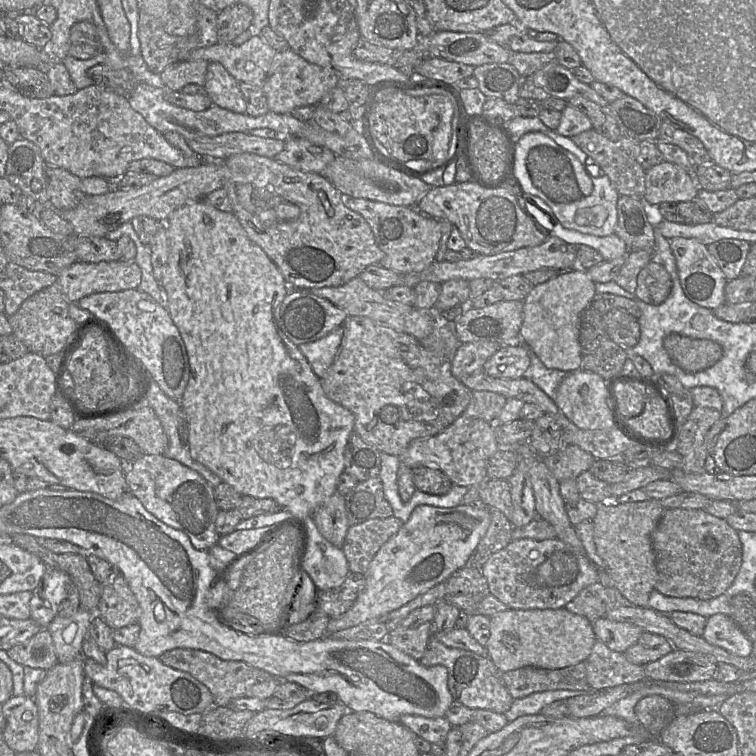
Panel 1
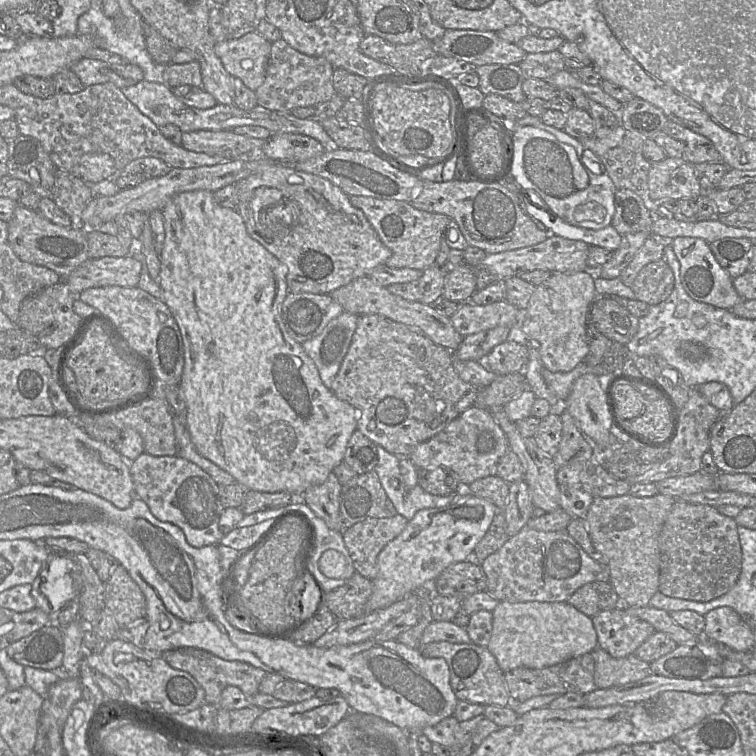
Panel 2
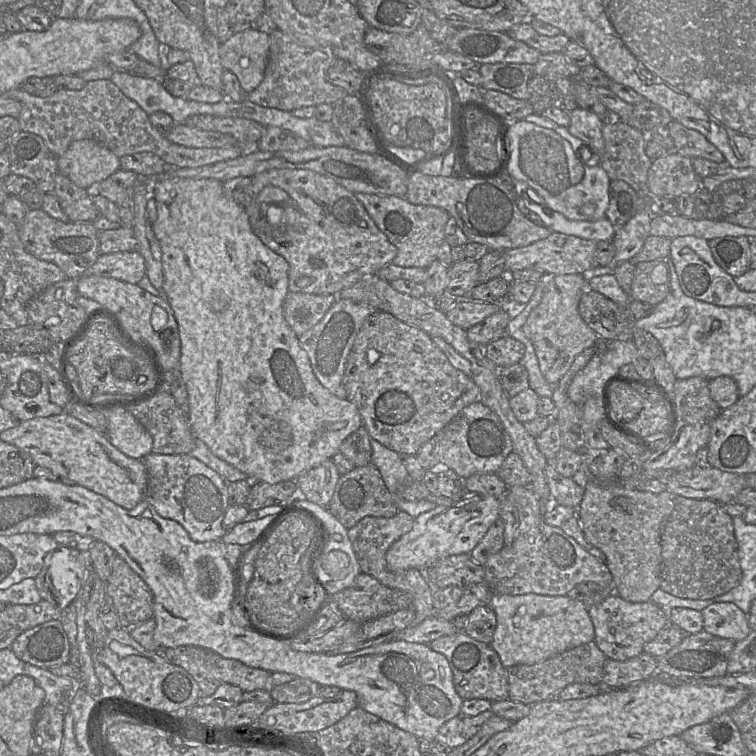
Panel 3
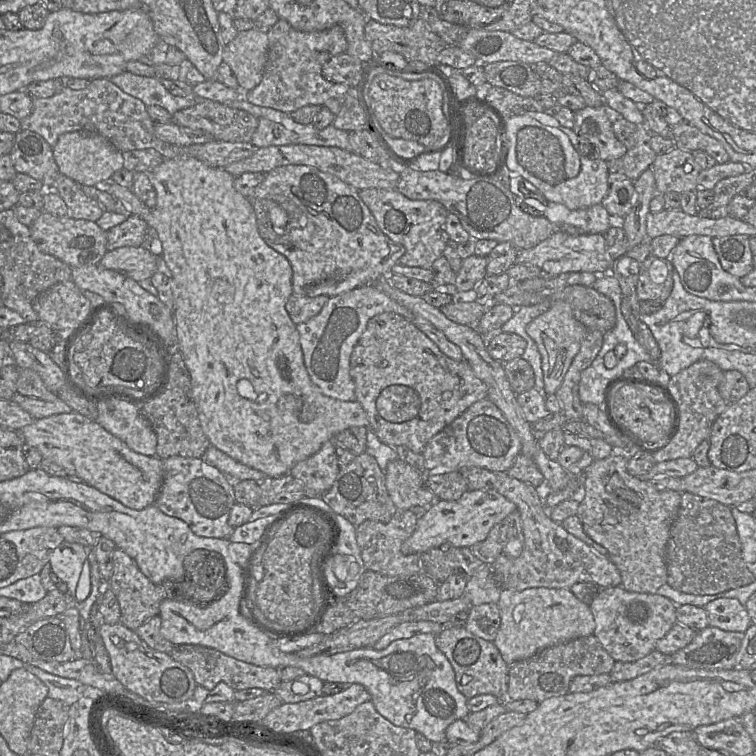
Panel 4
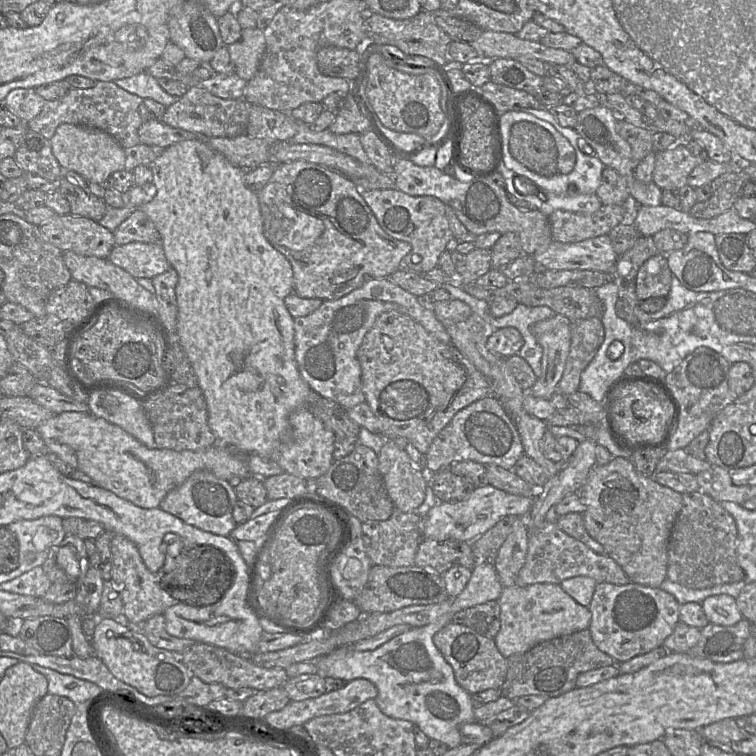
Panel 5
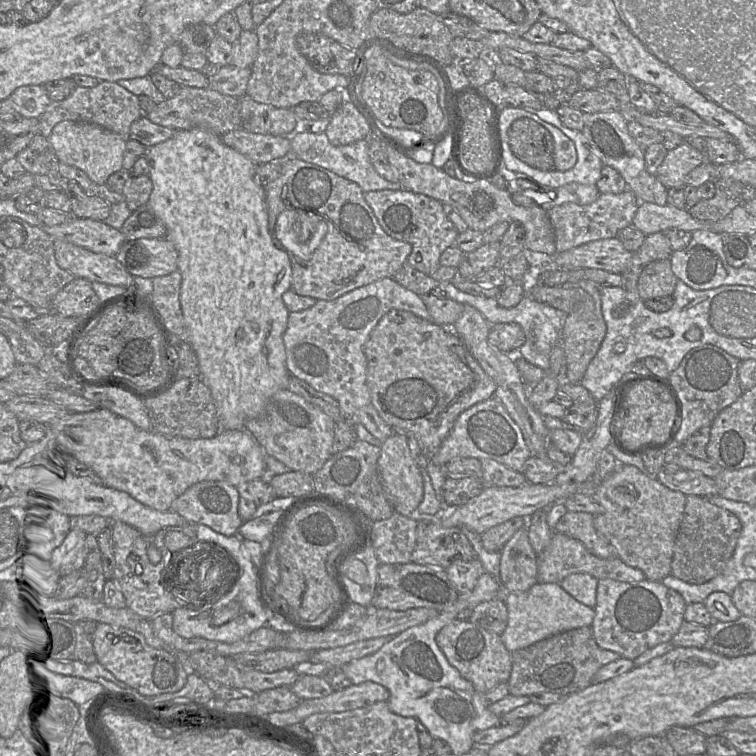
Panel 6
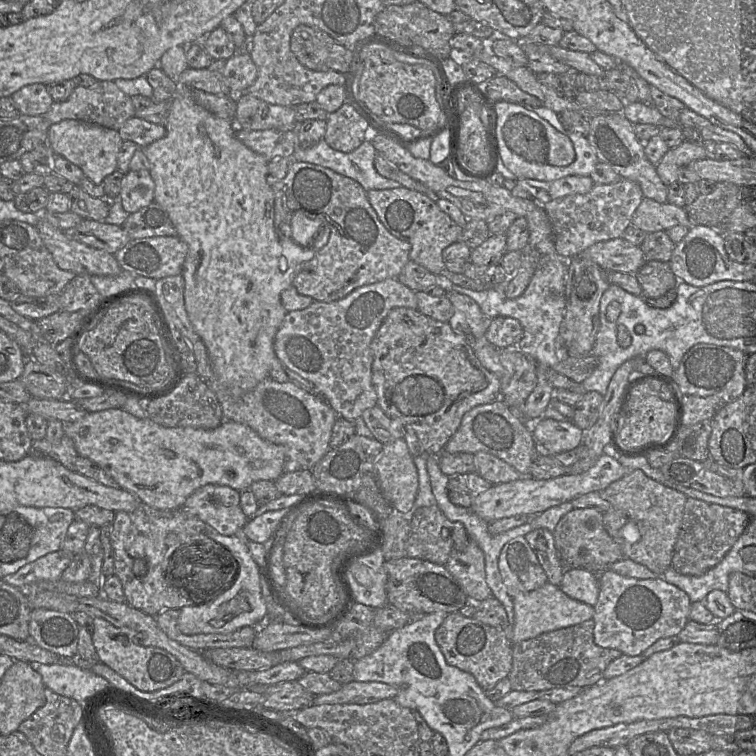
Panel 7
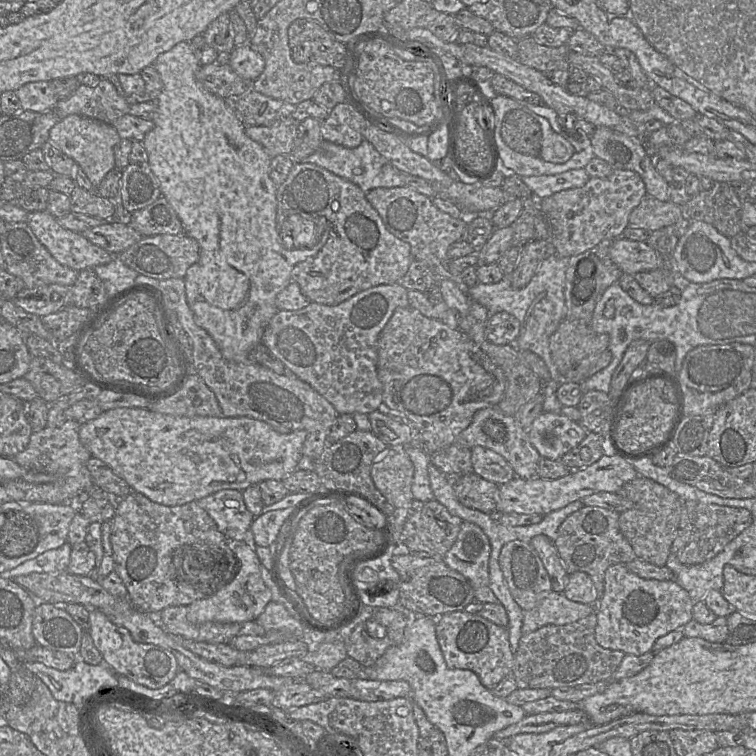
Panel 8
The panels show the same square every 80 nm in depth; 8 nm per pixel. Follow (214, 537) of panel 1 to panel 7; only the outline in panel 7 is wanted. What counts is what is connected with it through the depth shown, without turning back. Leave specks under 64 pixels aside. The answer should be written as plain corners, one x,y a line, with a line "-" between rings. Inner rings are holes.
207,484
191,494
183,509
218,533
235,535
249,520
240,506
241,492
225,485

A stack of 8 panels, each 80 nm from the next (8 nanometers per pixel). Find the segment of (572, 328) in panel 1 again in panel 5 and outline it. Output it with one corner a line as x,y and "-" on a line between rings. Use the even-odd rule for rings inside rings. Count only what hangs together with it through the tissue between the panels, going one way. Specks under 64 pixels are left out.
556,314
534,324
532,332
543,349
542,374
530,392
550,399
558,391
571,345
571,321

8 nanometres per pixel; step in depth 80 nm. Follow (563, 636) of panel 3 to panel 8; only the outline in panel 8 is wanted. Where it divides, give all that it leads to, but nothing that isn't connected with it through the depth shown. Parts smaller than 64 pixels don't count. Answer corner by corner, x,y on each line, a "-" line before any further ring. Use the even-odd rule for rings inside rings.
550,591
541,595
538,603
530,610
523,611
522,635
529,634
546,625
565,625
576,622
595,612
595,606
571,601
563,593

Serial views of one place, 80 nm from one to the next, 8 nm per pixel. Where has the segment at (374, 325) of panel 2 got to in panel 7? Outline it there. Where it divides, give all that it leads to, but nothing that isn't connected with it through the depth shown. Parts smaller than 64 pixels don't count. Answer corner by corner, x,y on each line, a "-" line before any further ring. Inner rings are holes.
405,307
393,308
376,332
371,343
371,350
373,354
372,383
377,394
377,406
379,406
393,420
399,420
405,426
410,426
416,432
426,455
438,456
443,451
447,442
459,428
466,412
476,406
488,404
501,398
500,379
496,374
487,370
480,363
469,342
462,335
456,333
448,323
432,319
421,313
418,309

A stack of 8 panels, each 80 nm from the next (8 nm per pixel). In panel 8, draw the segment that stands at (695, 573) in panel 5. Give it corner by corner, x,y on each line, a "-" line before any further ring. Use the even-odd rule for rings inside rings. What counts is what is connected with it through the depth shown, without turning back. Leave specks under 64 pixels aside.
683,501
682,513
671,553
687,565
704,563
747,529
753,522
753,515
745,508
705,504
698,501

